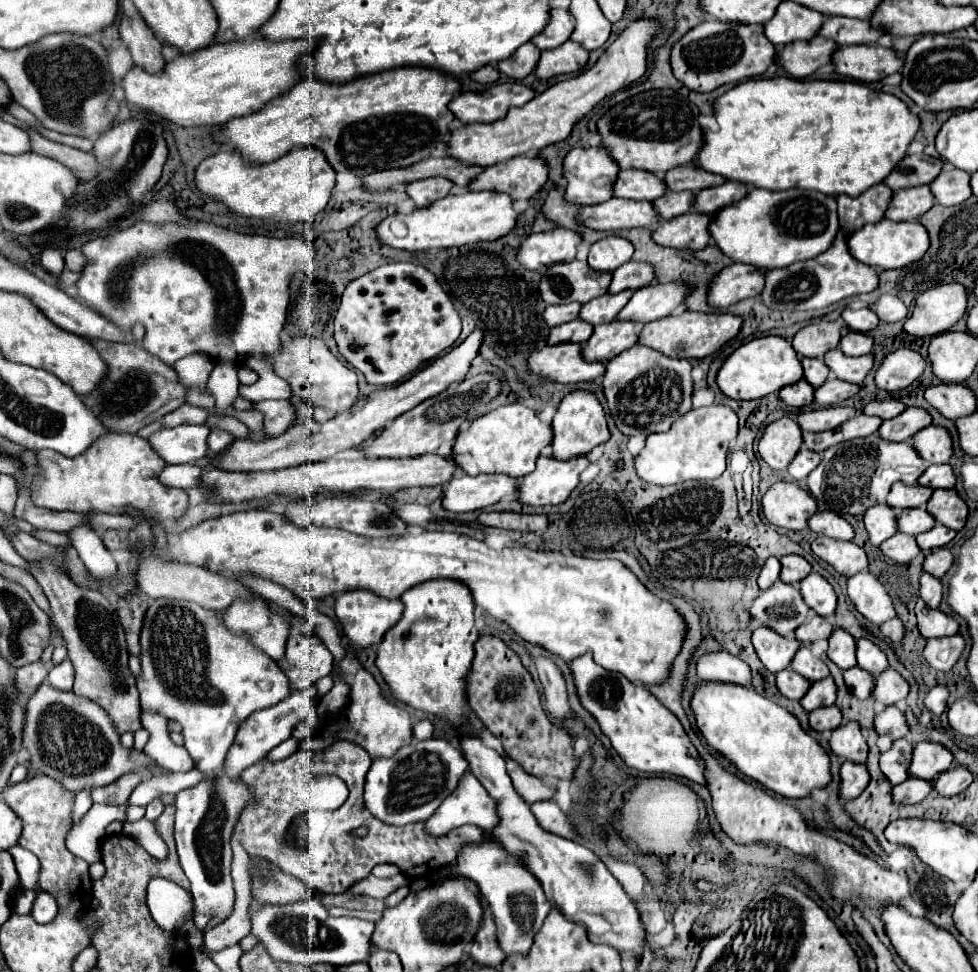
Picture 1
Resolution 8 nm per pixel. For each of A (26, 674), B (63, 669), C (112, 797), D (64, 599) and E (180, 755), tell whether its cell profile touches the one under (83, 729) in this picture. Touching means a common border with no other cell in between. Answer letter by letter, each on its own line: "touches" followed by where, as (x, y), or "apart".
A: touches (34, 692)
B: touches (56, 688)
C: touches (117, 779)
D: touches (100, 707)
E: touches (154, 761)

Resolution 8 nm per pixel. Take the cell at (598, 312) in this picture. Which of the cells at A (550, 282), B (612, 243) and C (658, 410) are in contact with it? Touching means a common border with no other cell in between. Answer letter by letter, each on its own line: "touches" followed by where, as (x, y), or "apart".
A: touches (594, 298)
B: apart
C: apart

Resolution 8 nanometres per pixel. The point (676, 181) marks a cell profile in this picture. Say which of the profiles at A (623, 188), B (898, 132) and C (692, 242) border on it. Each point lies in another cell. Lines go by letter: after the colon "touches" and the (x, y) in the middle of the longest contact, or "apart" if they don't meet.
A: touches (663, 183)
B: touches (708, 171)
C: apart

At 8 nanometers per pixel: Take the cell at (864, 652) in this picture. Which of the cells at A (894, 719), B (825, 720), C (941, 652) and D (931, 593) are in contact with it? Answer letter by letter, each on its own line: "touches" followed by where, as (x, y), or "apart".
A: apart
B: apart
C: apart
D: apart

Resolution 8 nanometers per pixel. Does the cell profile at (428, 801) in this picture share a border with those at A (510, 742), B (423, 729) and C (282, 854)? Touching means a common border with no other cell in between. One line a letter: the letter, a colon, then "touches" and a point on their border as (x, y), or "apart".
A: apart
B: touches (423, 740)
C: touches (363, 794)

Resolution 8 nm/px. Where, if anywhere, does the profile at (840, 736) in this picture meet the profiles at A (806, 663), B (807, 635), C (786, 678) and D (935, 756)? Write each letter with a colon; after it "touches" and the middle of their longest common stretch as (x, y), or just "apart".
A: apart
B: apart
C: apart
D: apart

